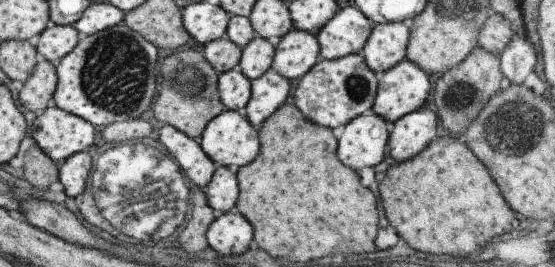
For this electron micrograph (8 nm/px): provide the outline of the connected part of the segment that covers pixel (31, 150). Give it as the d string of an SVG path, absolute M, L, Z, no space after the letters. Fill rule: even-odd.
M28 142L23 150L24 179L38 190L48 190L52 182L59 180L59 169L54 161L42 152L42 149Z

